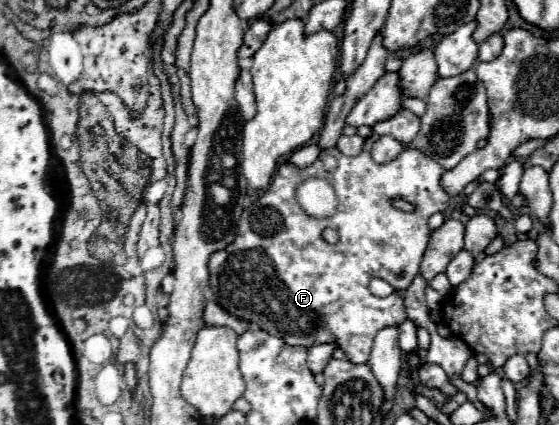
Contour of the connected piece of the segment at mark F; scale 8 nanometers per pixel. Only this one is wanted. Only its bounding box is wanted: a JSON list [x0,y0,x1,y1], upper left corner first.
[210,109,450,363]

